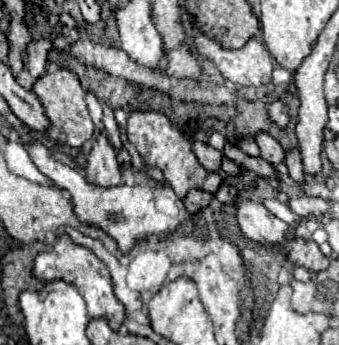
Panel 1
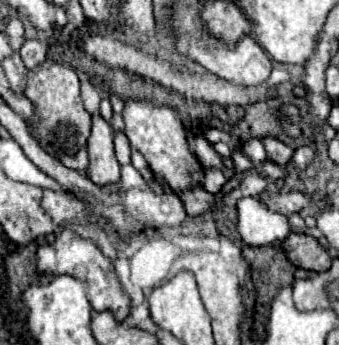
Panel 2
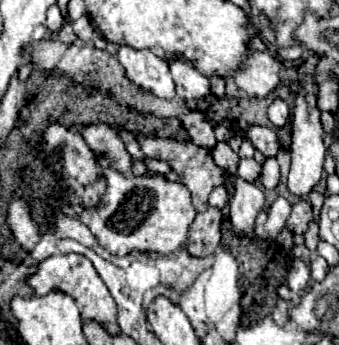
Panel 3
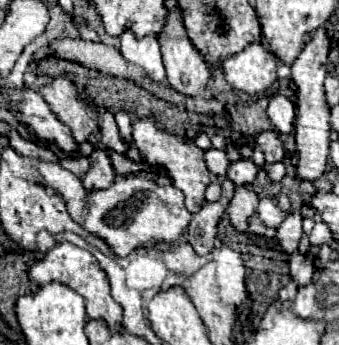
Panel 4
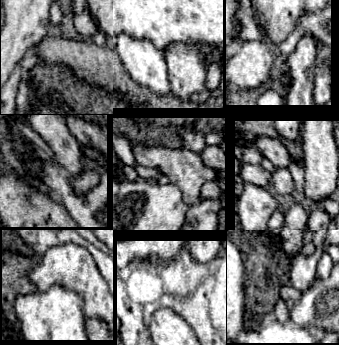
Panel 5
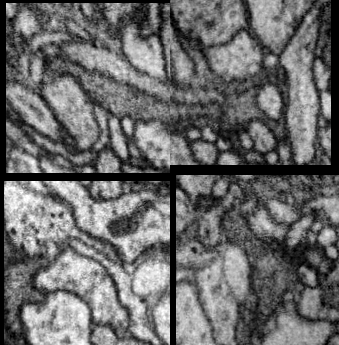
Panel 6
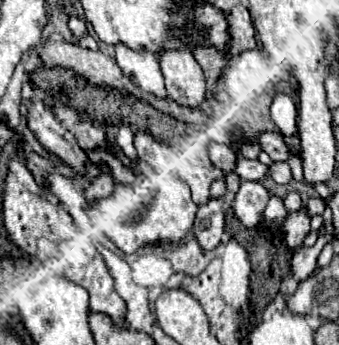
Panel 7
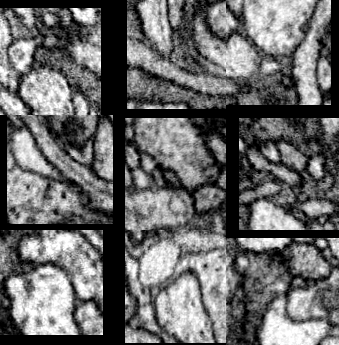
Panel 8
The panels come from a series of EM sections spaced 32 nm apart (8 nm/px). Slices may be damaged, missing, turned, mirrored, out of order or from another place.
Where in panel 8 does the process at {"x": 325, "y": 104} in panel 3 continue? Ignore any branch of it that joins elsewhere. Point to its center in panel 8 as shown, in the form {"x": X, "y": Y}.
{"x": 325, "y": 74}

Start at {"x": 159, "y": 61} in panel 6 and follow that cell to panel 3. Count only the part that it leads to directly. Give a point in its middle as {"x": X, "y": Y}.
{"x": 142, "y": 68}

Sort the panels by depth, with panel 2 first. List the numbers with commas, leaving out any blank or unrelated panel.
2, 8, 1, 6, 4, 7, 5, 3

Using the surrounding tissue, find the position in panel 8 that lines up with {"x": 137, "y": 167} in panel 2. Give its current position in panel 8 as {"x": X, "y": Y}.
{"x": 148, "y": 170}

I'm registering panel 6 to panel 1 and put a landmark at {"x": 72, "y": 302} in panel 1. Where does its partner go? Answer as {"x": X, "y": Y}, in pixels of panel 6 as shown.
{"x": 76, "y": 309}

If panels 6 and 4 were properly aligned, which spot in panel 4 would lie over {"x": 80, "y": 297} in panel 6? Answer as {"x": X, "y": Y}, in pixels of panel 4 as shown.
{"x": 75, "y": 288}

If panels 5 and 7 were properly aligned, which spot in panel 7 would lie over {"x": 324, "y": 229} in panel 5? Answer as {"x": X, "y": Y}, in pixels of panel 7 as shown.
{"x": 319, "y": 215}

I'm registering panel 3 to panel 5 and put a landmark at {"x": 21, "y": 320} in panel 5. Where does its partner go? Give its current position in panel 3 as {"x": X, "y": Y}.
{"x": 20, "y": 318}

